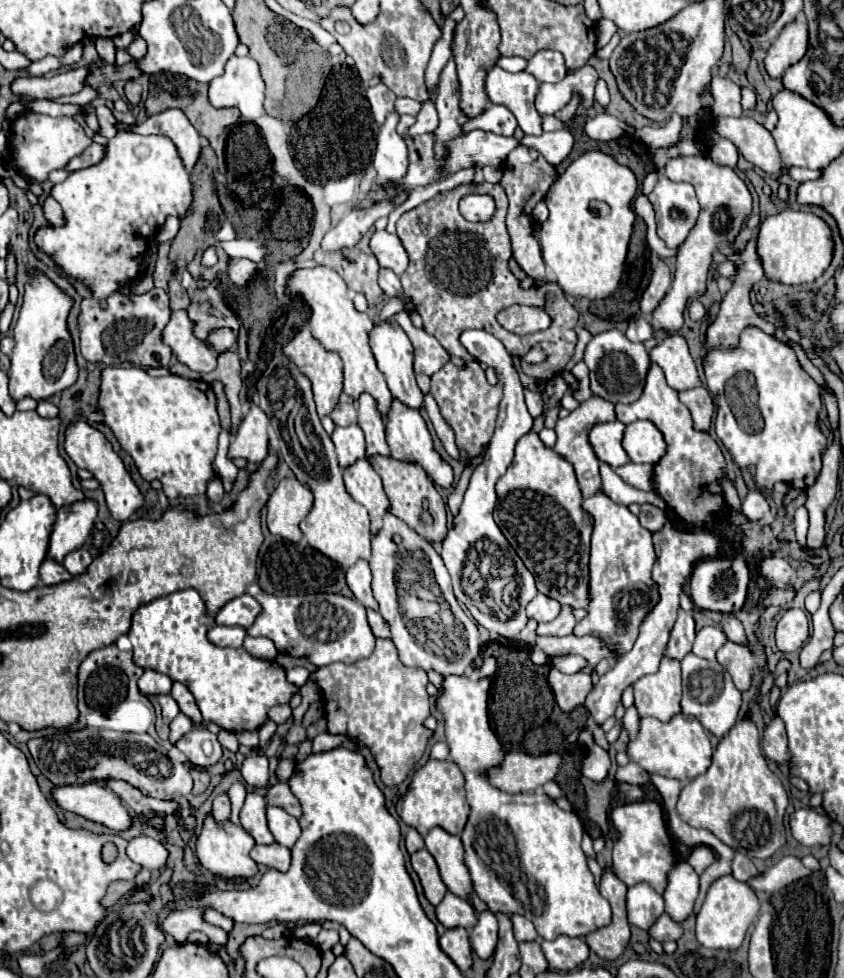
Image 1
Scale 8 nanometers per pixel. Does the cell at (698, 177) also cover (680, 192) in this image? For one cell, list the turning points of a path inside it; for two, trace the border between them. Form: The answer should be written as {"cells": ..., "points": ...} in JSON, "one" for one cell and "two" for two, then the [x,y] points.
{"cells":"two","points":[[663,173],[670,180],[674,180],[674,182],[692,184],[696,189],[700,202],[701,210],[698,221],[690,230],[686,241],[679,247]]}

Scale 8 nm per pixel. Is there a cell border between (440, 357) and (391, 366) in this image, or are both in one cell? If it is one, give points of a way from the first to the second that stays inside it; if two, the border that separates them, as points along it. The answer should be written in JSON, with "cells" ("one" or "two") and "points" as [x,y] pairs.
{"cells":"two","points":[[388,320],[398,323],[408,335],[413,346],[413,369],[415,373]]}

